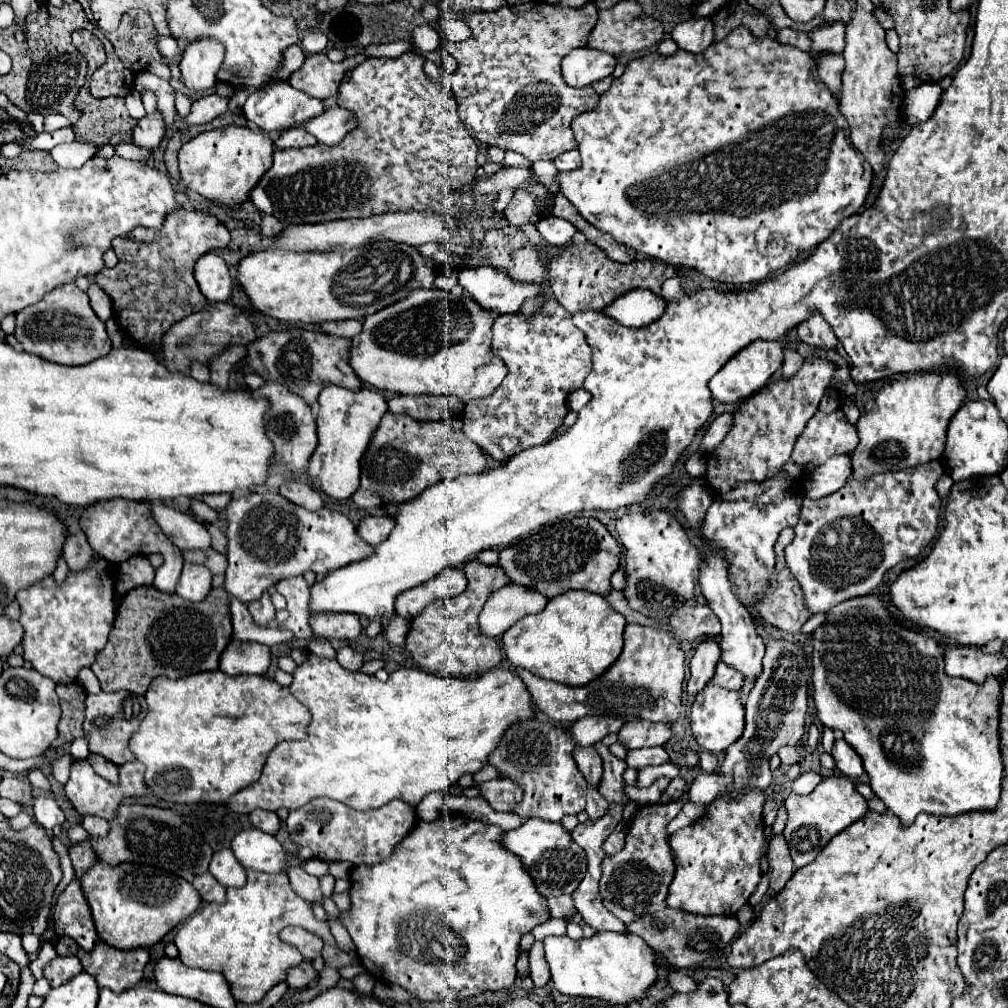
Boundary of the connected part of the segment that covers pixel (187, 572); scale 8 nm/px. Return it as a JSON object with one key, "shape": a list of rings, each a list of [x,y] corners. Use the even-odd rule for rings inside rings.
{"shape":[[[184,564],[176,594],[190,602],[200,602],[212,590],[212,572],[202,564]]]}

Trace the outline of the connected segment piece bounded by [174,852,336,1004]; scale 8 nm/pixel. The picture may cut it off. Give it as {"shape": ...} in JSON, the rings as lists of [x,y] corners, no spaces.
{"shape":[[[288,852],[288,864],[284,872],[276,876],[266,872],[248,870],[248,882],[242,888],[228,888],[224,904],[202,904],[190,918],[186,918],[174,936],[174,944],[180,952],[180,960],[186,966],[198,966],[206,970],[222,972],[230,984],[232,996],[238,1002],[260,1002],[268,990],[278,982],[286,980],[288,968],[304,962],[298,948],[284,944],[280,940],[280,930],[290,924],[298,924],[318,936],[328,944],[336,944],[328,924],[314,918],[312,904],[302,900],[290,886],[288,868],[298,866],[298,854]]]}

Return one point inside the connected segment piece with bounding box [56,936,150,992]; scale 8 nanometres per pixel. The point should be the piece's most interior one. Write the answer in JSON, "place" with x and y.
{"place":[116,969]}

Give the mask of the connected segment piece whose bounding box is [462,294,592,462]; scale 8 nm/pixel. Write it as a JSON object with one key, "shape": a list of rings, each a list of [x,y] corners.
{"shape":[[[546,294],[526,300],[524,312],[516,316],[500,314],[492,332],[492,352],[504,360],[508,374],[492,396],[466,402],[462,430],[496,461],[505,462],[523,450],[548,442],[562,426],[568,412],[568,394],[578,390],[592,370],[592,348],[588,348],[584,332],[572,324],[572,314],[560,308],[554,296]]]}

